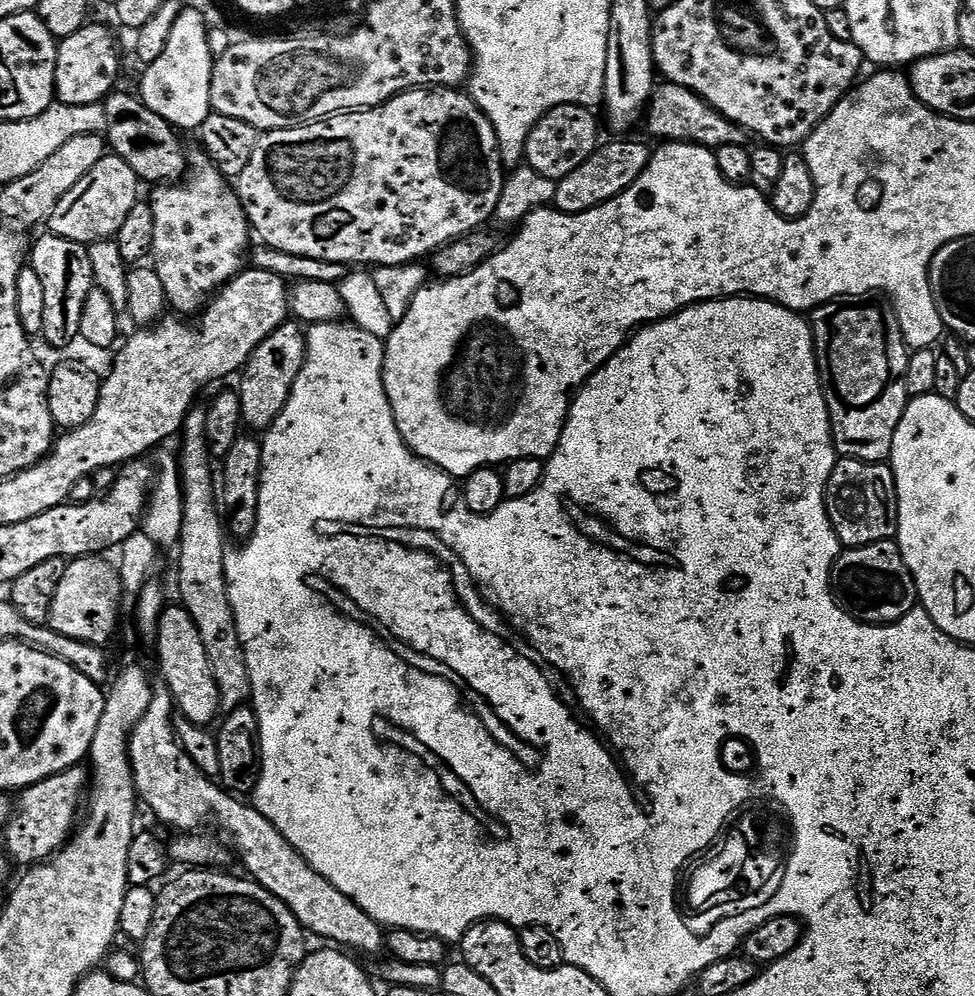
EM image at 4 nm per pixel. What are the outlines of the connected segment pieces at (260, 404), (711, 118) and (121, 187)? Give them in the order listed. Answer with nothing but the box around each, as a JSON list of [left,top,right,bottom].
[[238,322,308,430],[646,83,746,150],[46,154,142,246]]

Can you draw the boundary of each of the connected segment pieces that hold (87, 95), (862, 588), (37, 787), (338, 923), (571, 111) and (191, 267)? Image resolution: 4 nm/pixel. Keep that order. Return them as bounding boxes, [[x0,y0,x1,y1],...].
[[56,22,120,106],[832,540,918,624],[2,766,90,866],[128,691,386,953],[526,104,599,181],[150,150,250,314]]

